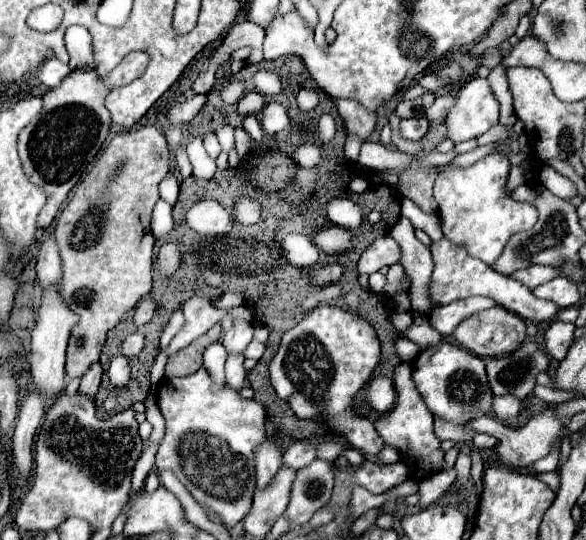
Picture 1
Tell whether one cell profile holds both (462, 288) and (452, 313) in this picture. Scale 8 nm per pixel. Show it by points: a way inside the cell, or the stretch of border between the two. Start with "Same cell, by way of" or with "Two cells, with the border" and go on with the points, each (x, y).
Two cells, with the border (436, 305), (448, 305), (452, 302), (456, 302), (459, 300), (470, 299), (470, 297), (487, 297), (493, 299), (496, 302), (496, 305)

